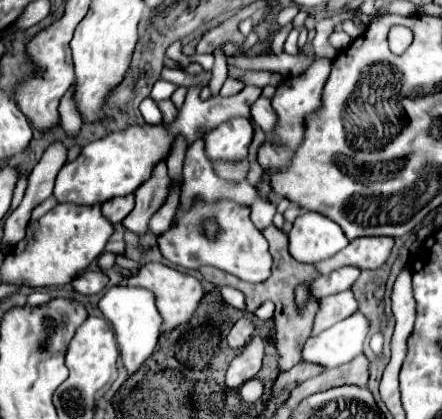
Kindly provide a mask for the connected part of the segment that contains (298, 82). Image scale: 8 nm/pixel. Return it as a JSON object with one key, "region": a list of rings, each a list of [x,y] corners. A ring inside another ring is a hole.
{"region":[[[320,57],[314,61],[314,65],[308,67],[308,71],[300,77],[294,77],[290,81],[286,81],[284,85],[278,87],[276,95],[272,97],[272,105],[278,113],[278,123],[276,123],[276,129],[274,129],[274,135],[272,139],[274,141],[280,141],[280,143],[286,143],[290,149],[296,149],[296,145],[300,145],[302,141],[302,135],[304,135],[304,115],[310,113],[310,109],[318,109],[320,107],[320,95],[322,95],[322,85],[324,85],[324,79],[328,79],[330,75],[330,59],[326,57]]]}

